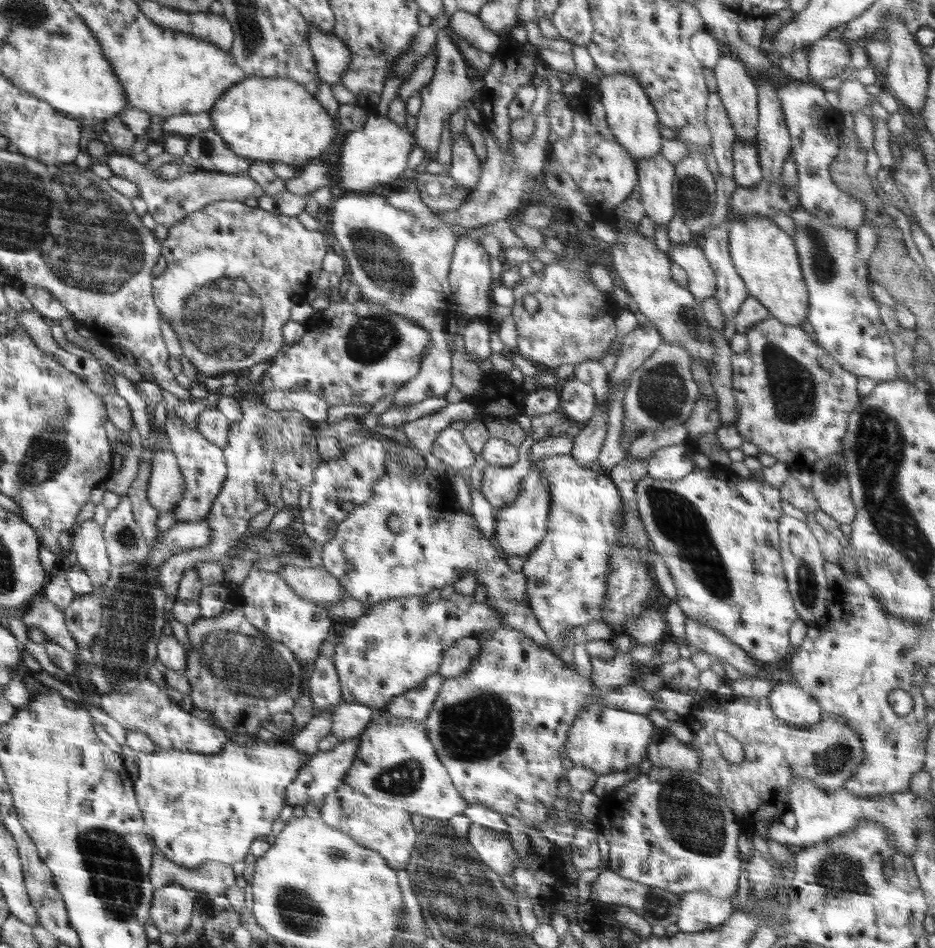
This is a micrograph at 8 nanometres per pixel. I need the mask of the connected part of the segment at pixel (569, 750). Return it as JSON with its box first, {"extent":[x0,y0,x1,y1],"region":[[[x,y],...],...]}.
{"extent":[565,706,654,775],"region":[[[590,706],[572,723],[567,734],[565,752],[574,765],[585,766],[596,775],[621,770],[635,771],[647,756],[654,725],[647,716],[613,706]]]}

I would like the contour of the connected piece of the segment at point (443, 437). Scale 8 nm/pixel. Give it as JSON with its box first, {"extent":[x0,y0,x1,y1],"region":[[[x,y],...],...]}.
{"extent":[430,426,475,476],"region":[[[451,426],[438,433],[430,452],[430,456],[433,455],[440,458],[448,468],[461,470],[465,476],[475,461],[475,455],[464,441],[464,436]]]}

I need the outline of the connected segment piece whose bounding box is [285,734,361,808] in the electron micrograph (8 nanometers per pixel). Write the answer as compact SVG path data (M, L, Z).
M361 734L354 736L352 740L339 742L336 748L328 752L318 751L314 753L309 761L298 771L298 776L290 781L286 786L285 805L290 807L306 807L310 804L314 806L323 805L323 800L328 794L336 791L342 785L342 779L347 770L352 766L354 757L357 755L357 748L361 744Z

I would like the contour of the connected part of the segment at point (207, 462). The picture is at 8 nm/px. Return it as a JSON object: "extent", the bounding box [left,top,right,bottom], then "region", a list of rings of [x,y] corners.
{"extent":[165,409,227,523],"region":[[[172,409],[167,411],[165,431],[170,441],[170,449],[185,480],[183,499],[171,512],[176,515],[176,523],[204,520],[227,477],[224,452],[212,442],[208,442],[197,428],[184,423]]]}

